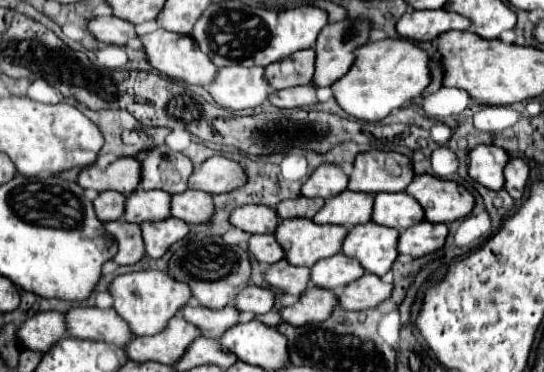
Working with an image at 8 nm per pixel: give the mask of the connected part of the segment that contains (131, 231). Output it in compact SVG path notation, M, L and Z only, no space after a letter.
M124 220L104 222L106 232L116 240L118 254L112 258L116 264L136 264L144 256L144 242L138 224L128 224Z

